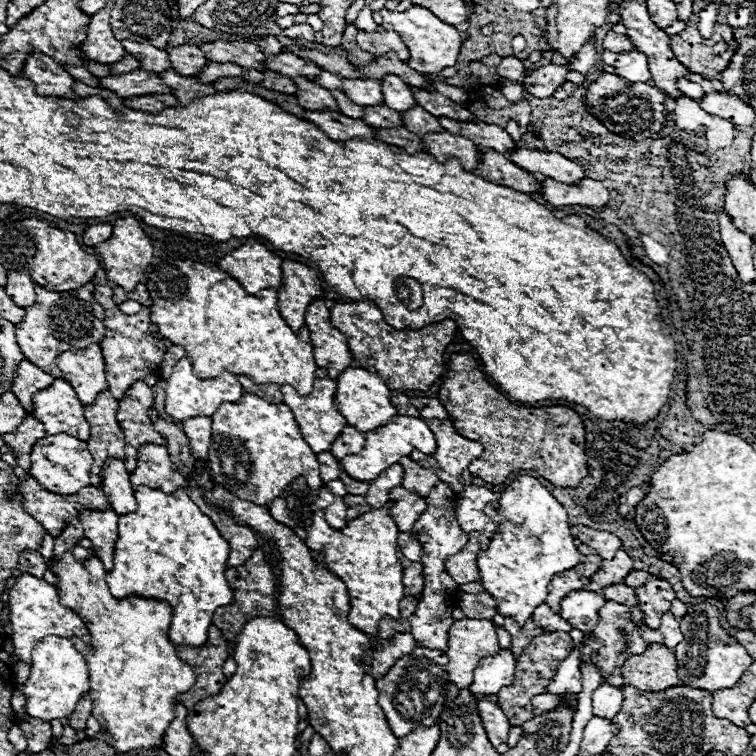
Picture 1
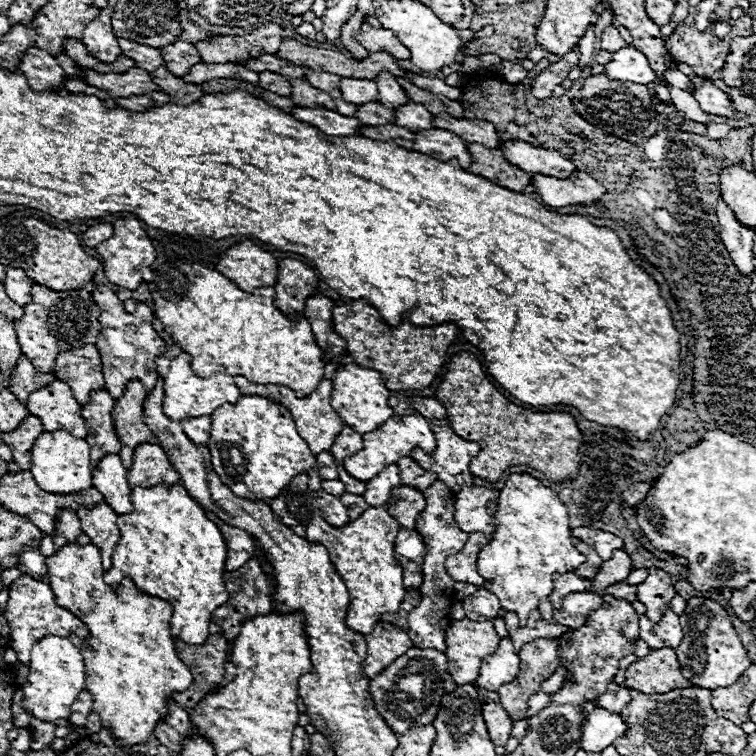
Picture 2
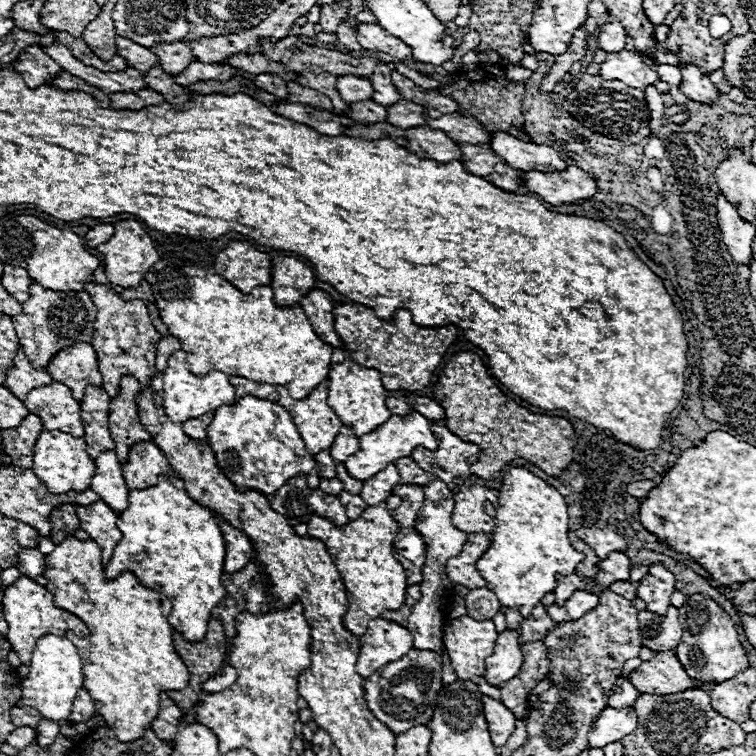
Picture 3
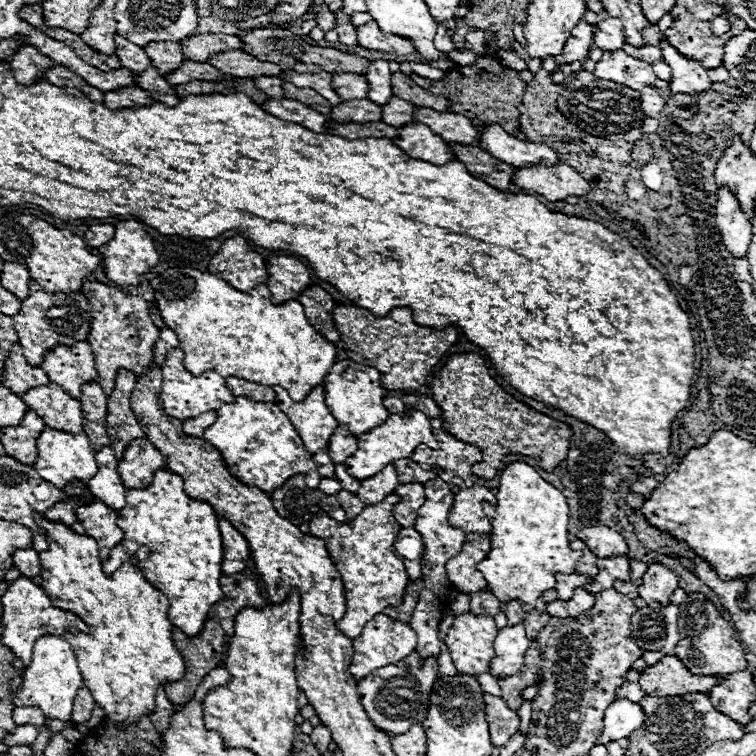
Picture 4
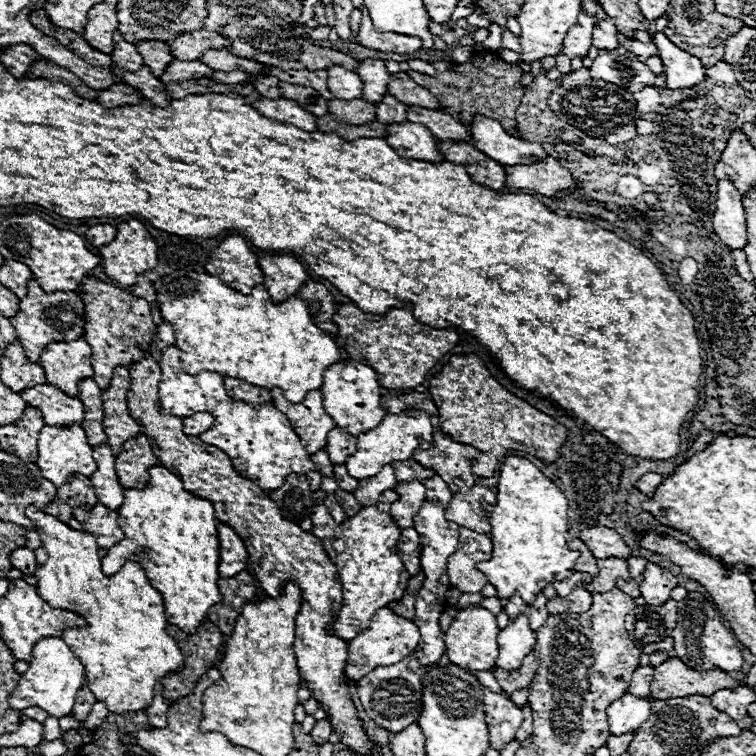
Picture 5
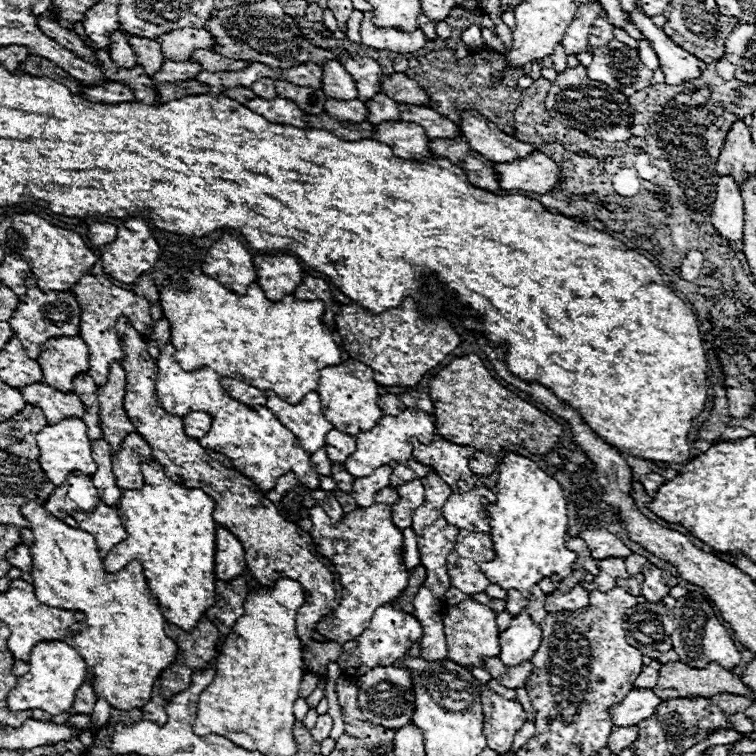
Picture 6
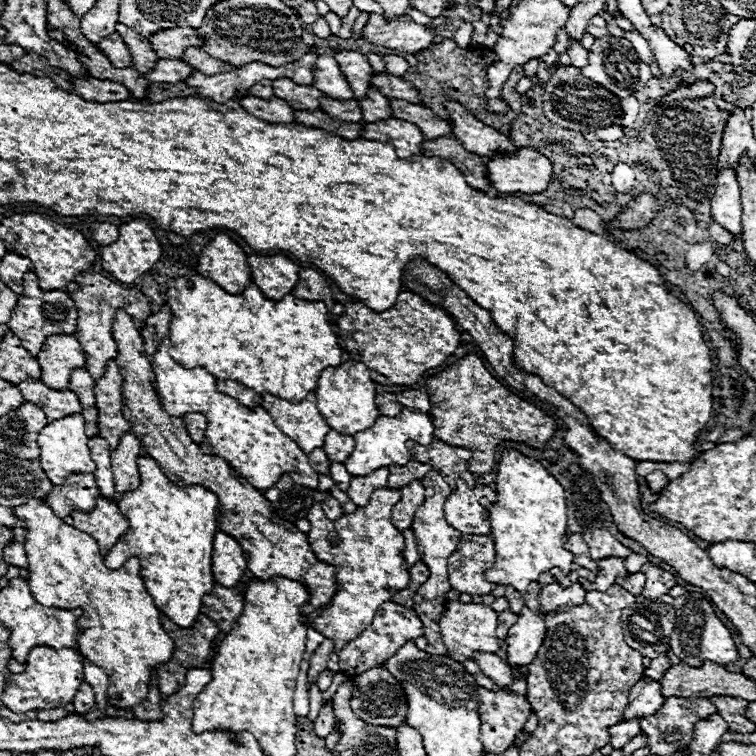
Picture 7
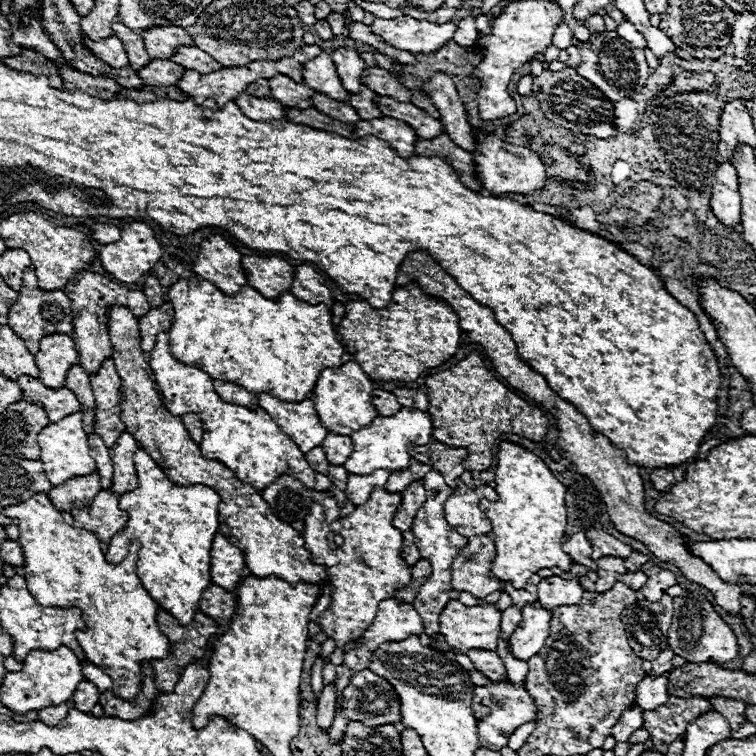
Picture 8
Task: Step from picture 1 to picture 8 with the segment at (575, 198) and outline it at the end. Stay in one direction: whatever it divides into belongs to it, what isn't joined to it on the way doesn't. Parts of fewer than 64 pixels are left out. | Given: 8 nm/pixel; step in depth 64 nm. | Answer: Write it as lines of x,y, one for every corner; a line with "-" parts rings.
480,132
478,134
478,148
472,152
476,162
476,172
484,188
492,190
494,194
514,192
514,194
528,194
534,190
542,190
546,186
546,166
536,152
524,146
512,146
498,140
494,134

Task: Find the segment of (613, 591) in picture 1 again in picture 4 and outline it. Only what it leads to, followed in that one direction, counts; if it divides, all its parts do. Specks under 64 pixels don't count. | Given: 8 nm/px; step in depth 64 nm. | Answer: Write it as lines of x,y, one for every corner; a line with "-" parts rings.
616,580
614,582
614,590
620,592
620,594
624,594
624,596
628,596
630,600
638,598
638,586
634,582
620,582
620,580

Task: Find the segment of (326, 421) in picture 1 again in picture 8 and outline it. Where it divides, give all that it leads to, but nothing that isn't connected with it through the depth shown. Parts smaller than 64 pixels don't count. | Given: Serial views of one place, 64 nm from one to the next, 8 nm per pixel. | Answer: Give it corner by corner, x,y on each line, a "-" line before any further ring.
262,392
258,394
258,404
272,416
272,420
276,420
276,424
280,424
280,428
284,428
284,432
288,432
288,436
292,436
292,440
296,440
304,454
320,446
328,434
316,414
312,394
302,402
282,402

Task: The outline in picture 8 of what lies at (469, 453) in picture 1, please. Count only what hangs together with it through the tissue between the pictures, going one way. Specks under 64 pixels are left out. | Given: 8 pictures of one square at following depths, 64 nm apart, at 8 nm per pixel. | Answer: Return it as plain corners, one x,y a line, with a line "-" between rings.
432,440
432,444
426,444
424,448
418,448
416,444
410,444
408,448
410,456
422,464
430,464
432,470
440,472
446,480
446,484
450,484
450,488
456,488
456,478
462,478
466,482
466,486
470,486
472,474
462,466
462,460
468,456
468,452
464,448
448,448
446,444
440,444
436,440

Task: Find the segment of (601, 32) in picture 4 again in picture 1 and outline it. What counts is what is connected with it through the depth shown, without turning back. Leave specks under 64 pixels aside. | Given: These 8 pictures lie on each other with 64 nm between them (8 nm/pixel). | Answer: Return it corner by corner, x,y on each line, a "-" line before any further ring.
608,32
604,38
604,48
610,52
628,52
628,48
634,48
632,40
624,34
616,34
616,32

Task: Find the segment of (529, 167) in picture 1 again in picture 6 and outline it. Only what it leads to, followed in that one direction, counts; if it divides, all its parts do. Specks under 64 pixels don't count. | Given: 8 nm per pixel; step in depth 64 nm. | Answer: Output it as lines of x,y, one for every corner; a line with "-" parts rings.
460,112
460,128
464,140
468,140
470,148
488,156
492,162
508,162
508,160
522,160
528,152
536,152
534,144
524,144
514,140
512,136
504,134
494,122
486,120
478,112

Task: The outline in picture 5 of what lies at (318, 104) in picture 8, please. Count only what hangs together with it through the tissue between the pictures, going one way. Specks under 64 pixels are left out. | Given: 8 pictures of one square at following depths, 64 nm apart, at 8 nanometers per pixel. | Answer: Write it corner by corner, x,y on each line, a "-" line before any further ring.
362,98
330,100
328,112
336,116
336,120
344,120
346,124
364,124
364,120
376,120
376,106

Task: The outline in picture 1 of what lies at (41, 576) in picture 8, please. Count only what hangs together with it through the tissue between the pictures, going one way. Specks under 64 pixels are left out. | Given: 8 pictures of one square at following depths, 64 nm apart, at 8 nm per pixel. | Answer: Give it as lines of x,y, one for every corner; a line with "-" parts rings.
66,552
62,560
52,560
52,564
56,566
56,588
60,592
60,604
68,604
68,608
84,616
84,622
88,624
88,630
92,634
92,640
88,643
76,637
70,640
84,658
86,656
86,664
90,670
90,696
94,700
92,716
102,724
102,732
108,736
108,744
116,748
116,752
130,752
136,748
164,750
162,736
168,724
174,720
174,706
178,702
176,698
182,692
188,692
188,688
192,688
192,684
196,682
192,666
178,658
176,646
168,638
168,628
172,620
170,604
140,596
128,596
124,600
114,598
104,580
106,570
100,564
98,556
92,556
86,562
76,562
74,556

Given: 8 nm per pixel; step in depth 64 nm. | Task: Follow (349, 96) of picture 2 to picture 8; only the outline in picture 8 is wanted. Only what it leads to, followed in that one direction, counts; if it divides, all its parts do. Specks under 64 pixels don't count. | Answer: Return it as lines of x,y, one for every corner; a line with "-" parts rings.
320,54
304,64
304,80
316,92
324,92
324,96
332,96
336,100
346,100
350,92
342,86
342,80
336,74
336,66
330,54

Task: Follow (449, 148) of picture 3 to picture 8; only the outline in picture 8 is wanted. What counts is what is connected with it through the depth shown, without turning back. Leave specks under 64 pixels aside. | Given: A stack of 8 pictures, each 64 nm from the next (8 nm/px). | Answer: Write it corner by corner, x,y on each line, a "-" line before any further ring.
374,118
374,120
358,120
354,130
354,138
364,138
368,136
376,136
380,140
386,140
388,144
392,144
392,148
398,152
400,158
408,158
414,156
414,144
418,140
418,134
414,132
414,128
410,128
406,122
402,120
394,120
394,118

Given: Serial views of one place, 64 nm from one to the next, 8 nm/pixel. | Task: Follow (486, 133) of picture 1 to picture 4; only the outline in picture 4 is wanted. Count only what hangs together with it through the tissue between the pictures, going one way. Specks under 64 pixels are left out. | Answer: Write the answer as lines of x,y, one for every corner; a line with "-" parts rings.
418,108
414,112
416,122
428,124
434,132
438,132
444,140
460,142
460,144
476,144
480,140
478,128
472,124
470,118
454,112
436,112
432,108

